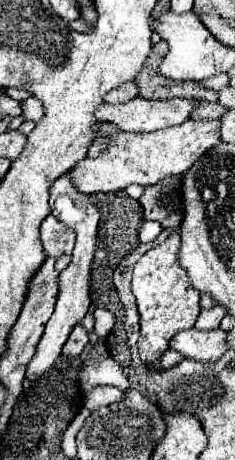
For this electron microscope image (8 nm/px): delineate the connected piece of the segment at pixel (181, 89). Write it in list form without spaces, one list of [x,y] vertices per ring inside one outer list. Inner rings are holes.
[[[159,41],[143,71],[137,75],[135,85],[139,87],[139,97],[145,99],[173,99],[173,97],[183,97],[183,99],[203,99],[203,101],[217,101],[219,93],[211,89],[203,89],[201,85],[193,81],[171,81],[159,73],[159,61],[167,55],[167,43]]]

